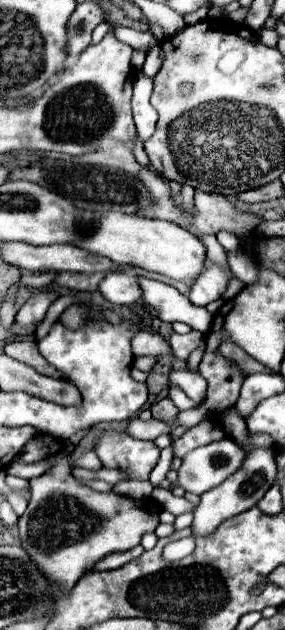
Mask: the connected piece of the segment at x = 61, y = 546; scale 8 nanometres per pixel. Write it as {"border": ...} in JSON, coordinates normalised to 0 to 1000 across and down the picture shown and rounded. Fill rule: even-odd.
{"border":[[[214,730],[172,749],[137,759],[109,759],[109,794],[88,816],[67,822],[67,854],[74,867],[102,876],[123,895],[137,895],[144,908],[172,917],[179,927],[242,937],[305,905],[326,905],[333,892],[389,876],[439,876],[474,870],[495,860],[509,844],[537,844],[558,835],[558,803],[530,794],[460,794],[439,787],[411,787],[396,781],[340,781],[284,765],[270,765],[242,752],[242,737]]]}

